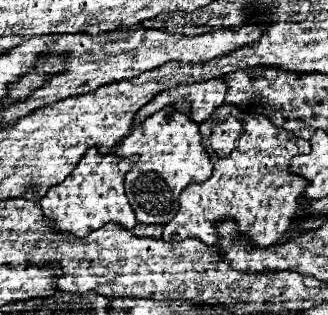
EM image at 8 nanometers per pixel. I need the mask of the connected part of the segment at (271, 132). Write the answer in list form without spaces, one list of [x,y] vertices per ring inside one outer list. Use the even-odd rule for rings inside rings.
[[[244,112],[244,130],[240,130],[240,138],[236,138],[236,146],[232,146],[232,150],[228,150],[228,154],[224,154],[224,158],[212,160],[214,172],[206,182],[192,184],[180,194],[180,210],[164,226],[162,238],[166,242],[180,242],[184,238],[200,238],[208,246],[218,246],[220,236],[218,236],[216,228],[204,228],[204,224],[214,226],[220,220],[234,220],[238,224],[238,228],[244,230],[244,232],[238,232],[238,234],[250,246],[260,246],[262,248],[262,246],[278,244],[282,240],[282,236],[288,232],[294,214],[298,213],[298,209],[296,210],[296,207],[300,207],[298,206],[298,200],[300,200],[302,192],[308,184],[308,182],[304,182],[304,178],[298,178],[296,174],[292,176],[292,172],[290,172],[292,156],[300,154],[298,148],[310,148],[310,142],[300,140],[294,134],[288,134],[286,130],[280,130],[268,118]]]

